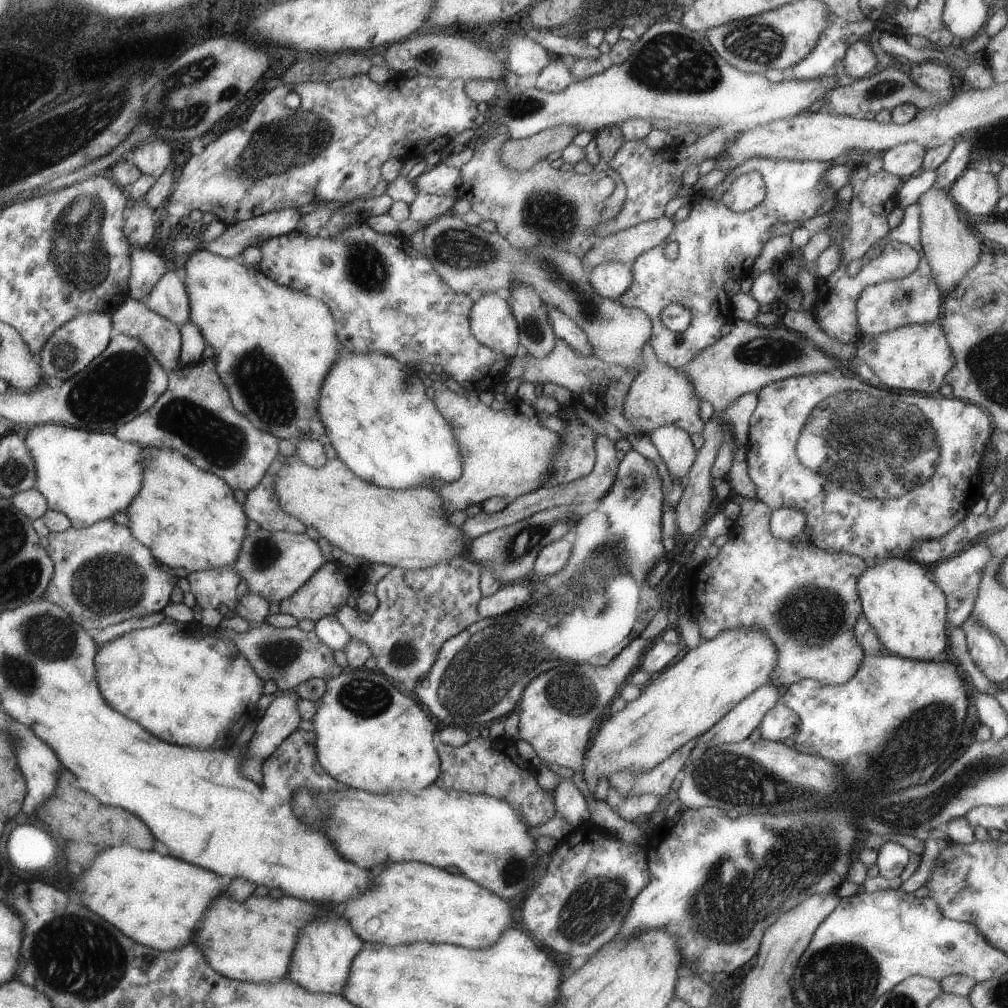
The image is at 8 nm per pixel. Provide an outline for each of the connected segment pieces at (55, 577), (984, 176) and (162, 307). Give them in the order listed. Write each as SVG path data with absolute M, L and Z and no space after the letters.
M112 518L101 520L83 529L67 528L64 532L49 533L45 552L53 564L51 579L41 597L71 616L83 630L100 630L134 617L145 617L161 612L170 602L171 590L178 578L167 568L161 568L151 552L131 536L127 525L116 524Z
M965 169L952 185L947 190L956 205L971 215L994 217L1001 197L995 175L985 169Z
M174 268L166 269L147 296L141 298L141 304L179 327L189 320L189 298L183 284L183 272L179 276Z

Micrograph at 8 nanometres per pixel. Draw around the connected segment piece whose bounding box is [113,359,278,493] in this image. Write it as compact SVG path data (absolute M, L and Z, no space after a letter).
M212 359L203 360L193 368L178 365L166 372L167 389L144 412L135 416L133 420L121 425L113 431L115 438L126 442L137 442L143 446L167 448L175 450L187 458L196 468L209 472L221 478L231 491L241 490L243 493L259 484L265 472L274 466L278 456L277 438L263 430L257 430L247 418L234 410L227 390L221 383L215 371L215 362Z

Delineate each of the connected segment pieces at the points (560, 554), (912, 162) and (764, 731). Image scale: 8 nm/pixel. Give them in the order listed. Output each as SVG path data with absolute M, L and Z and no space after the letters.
M563 538L541 547L532 564L535 575L537 577L551 576L551 574L559 572L567 563L572 546L573 543L570 538Z
M912 141L893 146L888 152L881 154L882 170L899 178L913 176L914 172L921 168L925 152L923 146Z
M778 702L767 710L759 724L761 740L769 742L789 742L796 735L799 728L797 714Z

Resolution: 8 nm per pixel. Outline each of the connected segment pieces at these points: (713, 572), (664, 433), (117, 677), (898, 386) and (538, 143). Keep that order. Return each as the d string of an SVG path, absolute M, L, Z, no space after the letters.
M732 494L730 499L734 503L739 505L741 512L737 519L733 521L732 528L726 534L727 542L719 548L717 556L711 559L705 559L698 567L689 570L689 588L691 593L691 600L693 600L693 606L691 606L690 615L697 622L697 628L699 628L699 634L701 634L702 640L711 640L715 638L721 630L729 630L729 628L749 628L749 630L761 630L763 636L767 636L775 650L777 650L777 664L771 672L771 676L768 680L768 684L775 684L781 689L789 687L791 684L798 682L799 680L812 679L823 684L845 684L847 680L851 680L851 676L855 674L861 660L863 660L863 648L859 645L859 642L855 639L853 634L853 626L857 622L857 616L862 614L860 608L860 601L856 590L857 578L863 570L867 570L870 563L863 561L861 558L854 556L853 554L843 554L843 552L825 552L810 544L810 542L789 542L785 540L779 540L775 538L769 531L768 521L770 518L770 510L759 502L756 498L741 498L739 495Z
M665 424L655 428L649 434L649 439L667 467L669 477L683 484L685 474L696 456L696 449L692 446L689 434L675 424Z
M164 620L97 646L94 662L101 697L112 710L165 742L201 750L227 749L234 744L245 724L258 720L256 702L263 695L265 681L256 676L233 642L211 634L212 629L208 627Z
M936 321L931 324L901 326L874 337L863 337L854 345L856 358L865 362L877 380L891 392L911 392L934 395L944 384L945 374L955 364L955 358Z
M557 124L527 138L509 139L499 148L499 160L503 160L503 166L511 170L527 170L552 152L563 151L579 132L579 126Z

